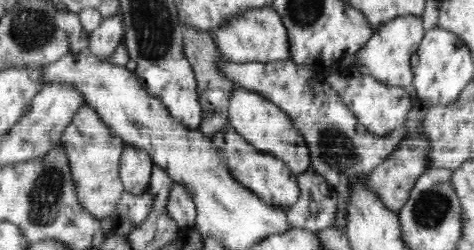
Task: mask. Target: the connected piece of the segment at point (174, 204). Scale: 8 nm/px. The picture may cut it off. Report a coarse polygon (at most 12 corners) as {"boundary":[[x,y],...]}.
{"boundary":[[173,181],[166,207],[181,230],[195,228],[195,201]]}

